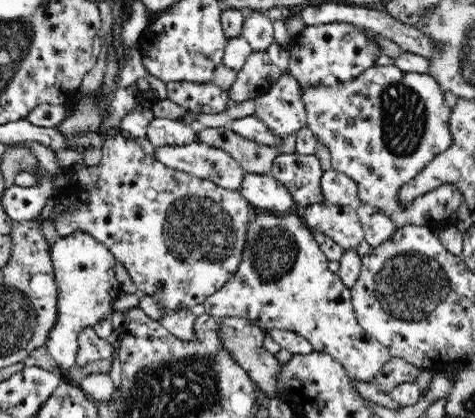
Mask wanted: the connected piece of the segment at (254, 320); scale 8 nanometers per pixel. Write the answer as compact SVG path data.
M258 212L258 217L249 226L248 238L244 245L243 263L239 271L228 279L222 287L204 301L205 313L223 317L241 317L253 325L269 332L276 329L294 331L306 337L314 349L330 353L338 359L350 376L359 382L372 382L384 365L390 361L391 353L388 347L373 339L360 326L356 317L351 291L329 269L329 261L320 244L315 241L313 233L302 223L300 217L292 214L277 215Z

